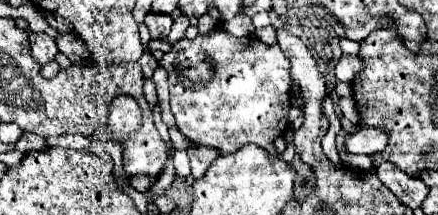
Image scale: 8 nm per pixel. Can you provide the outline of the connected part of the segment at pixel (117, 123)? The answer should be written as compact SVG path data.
M120 95L114 99L110 109L110 127L114 135L130 135L138 129L138 123L142 119L142 111L134 97Z

